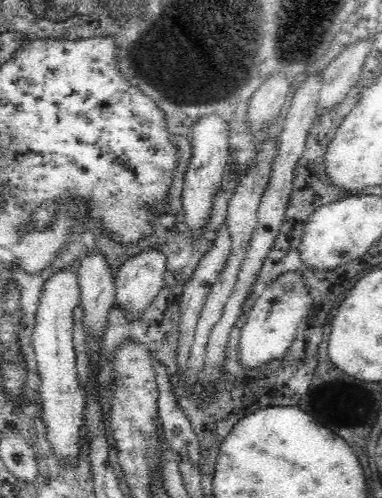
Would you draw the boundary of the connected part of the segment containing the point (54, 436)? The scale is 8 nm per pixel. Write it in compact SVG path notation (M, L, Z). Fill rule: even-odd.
M79 264L64 268L44 284L35 315L32 344L40 373L42 420L48 428L47 438L54 455L60 459L72 459L78 455L78 439L84 432L84 397L86 390L80 388L75 369L75 353L72 335L72 309L79 303L80 288L76 281Z

